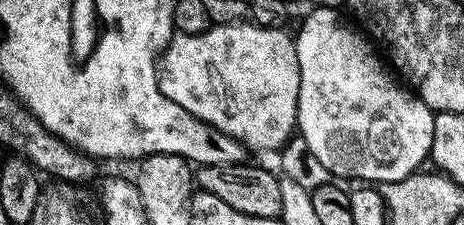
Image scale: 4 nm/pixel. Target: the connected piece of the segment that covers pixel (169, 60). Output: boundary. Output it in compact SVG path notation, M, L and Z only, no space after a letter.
M251 21L216 23L197 35L173 34L158 60L160 91L194 117L214 125L222 133L243 143L249 152L279 152L297 130L298 53L296 41L280 25L261 27Z

